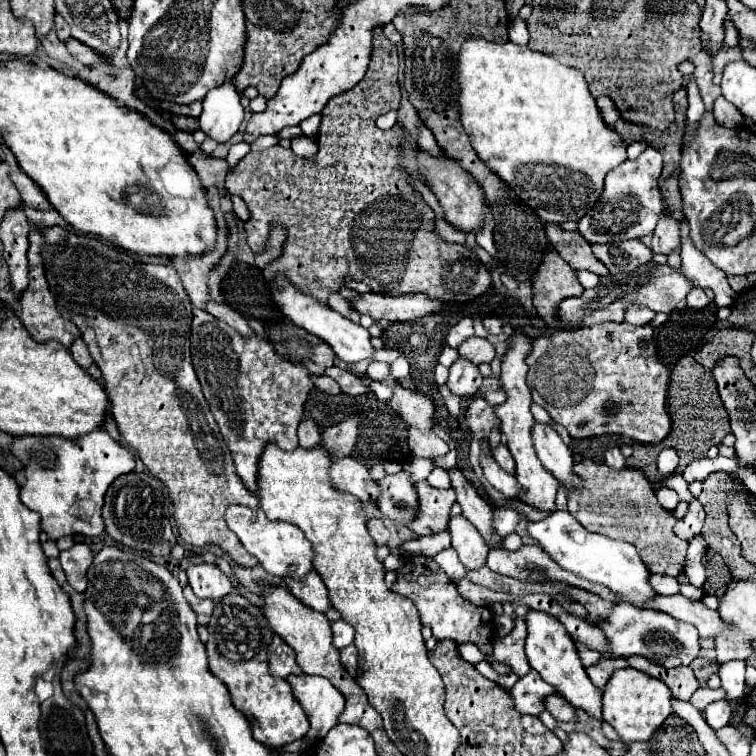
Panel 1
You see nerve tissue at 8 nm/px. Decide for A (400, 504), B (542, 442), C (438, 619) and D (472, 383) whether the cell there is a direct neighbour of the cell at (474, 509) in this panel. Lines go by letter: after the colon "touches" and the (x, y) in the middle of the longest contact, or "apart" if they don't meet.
A: apart
B: apart
C: apart
D: apart

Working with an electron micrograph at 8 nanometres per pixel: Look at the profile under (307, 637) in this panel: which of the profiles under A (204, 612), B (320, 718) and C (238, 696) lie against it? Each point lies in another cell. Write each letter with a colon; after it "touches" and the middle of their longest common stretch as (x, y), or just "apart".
A: apart
B: touches (333, 686)
C: touches (266, 619)

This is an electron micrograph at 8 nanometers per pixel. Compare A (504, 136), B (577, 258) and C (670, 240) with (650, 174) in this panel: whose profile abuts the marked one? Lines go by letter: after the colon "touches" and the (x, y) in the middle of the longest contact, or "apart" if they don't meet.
A: touches (603, 189)
B: touches (583, 236)
C: touches (657, 221)

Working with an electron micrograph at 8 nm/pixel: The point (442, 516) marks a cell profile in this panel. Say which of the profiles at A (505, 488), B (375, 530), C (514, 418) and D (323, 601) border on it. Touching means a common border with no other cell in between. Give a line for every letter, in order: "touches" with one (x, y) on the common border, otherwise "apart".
A: apart
B: apart
C: apart
D: apart

